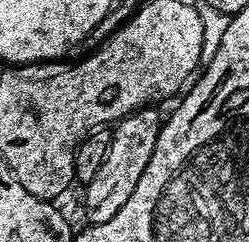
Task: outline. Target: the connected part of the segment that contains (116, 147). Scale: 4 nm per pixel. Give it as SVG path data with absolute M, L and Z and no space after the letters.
M156 109L135 110L129 117L121 119L112 127L113 139L107 152L107 160L103 160L103 168L99 168L95 180L84 183L83 186L85 214L92 225L101 226L107 220L111 220L111 216L115 216L115 212L119 212L119 208L127 204L131 192L135 192L135 184L139 184L139 176L143 176L151 160L151 154L155 152L157 137L163 125L162 119L157 119L157 114L153 110Z

